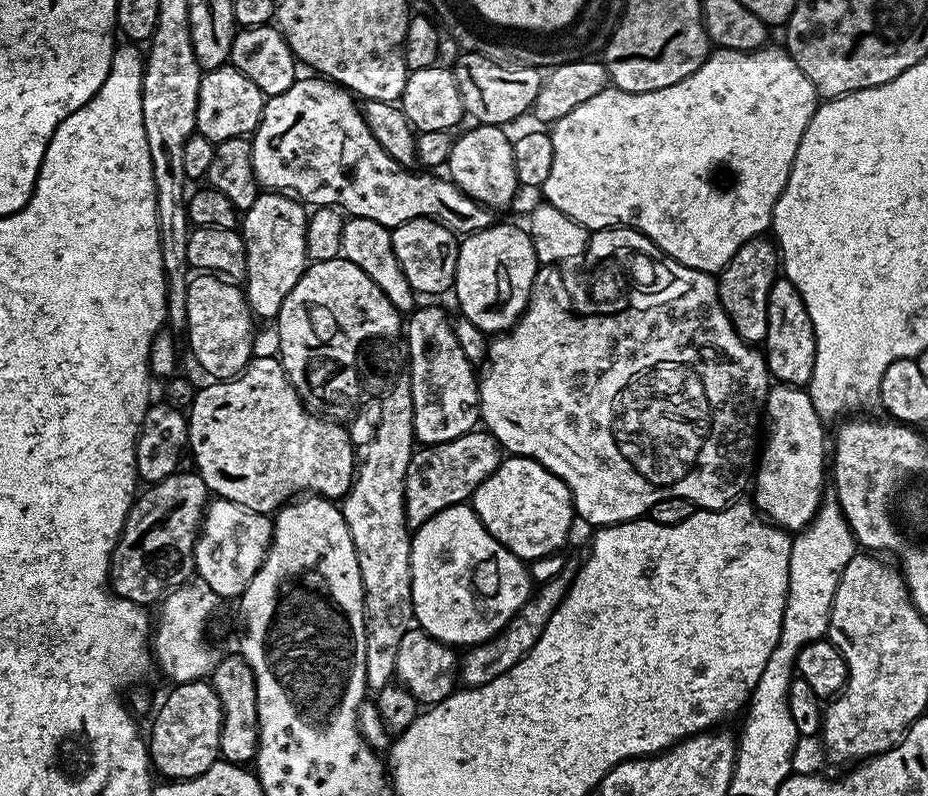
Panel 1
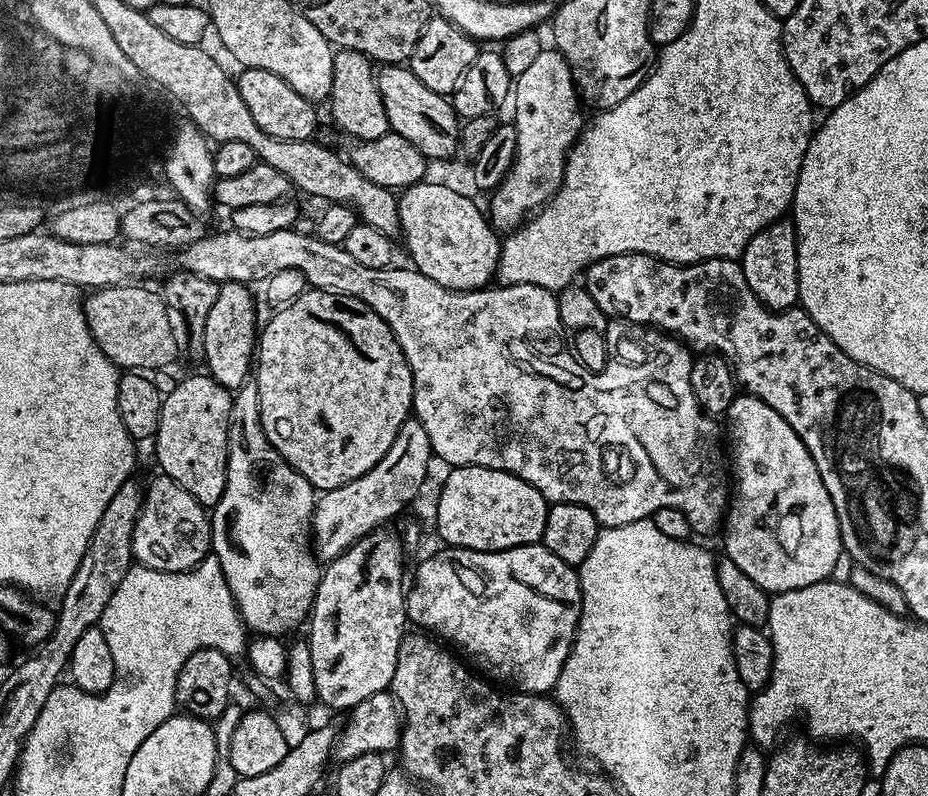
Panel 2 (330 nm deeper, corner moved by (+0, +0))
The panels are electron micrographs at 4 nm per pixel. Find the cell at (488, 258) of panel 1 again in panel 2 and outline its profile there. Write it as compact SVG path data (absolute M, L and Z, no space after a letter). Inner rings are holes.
M411 184L399 193L400 231L404 248L408 251L411 267L426 274L438 286L446 286L455 292L475 292L477 288L486 288L493 283L496 267L500 261L501 237L492 227L483 207L479 208L468 196L463 196L456 188L448 184Z

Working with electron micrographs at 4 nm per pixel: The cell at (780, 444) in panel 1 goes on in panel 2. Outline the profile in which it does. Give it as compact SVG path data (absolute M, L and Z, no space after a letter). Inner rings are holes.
M738 394L734 402L730 402L727 420L726 440L731 455L733 452L736 457L730 460L734 487L722 525L723 555L732 560L734 566L746 574L746 578L758 582L758 586L762 586L762 590L769 594L798 590L802 586L829 579L842 555L840 523L834 502L830 502L830 494L826 494L826 486L818 474L818 466L810 450L806 450L802 438L794 434L790 422L786 422L786 418L782 418L774 406L766 406L766 402L757 396Z

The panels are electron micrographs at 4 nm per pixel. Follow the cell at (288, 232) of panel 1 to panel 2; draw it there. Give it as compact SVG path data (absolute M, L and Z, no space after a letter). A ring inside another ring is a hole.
M220 284L218 299L210 309L204 327L202 357L208 363L207 371L216 381L229 390L241 388L254 368L254 353L258 348L258 323L256 304L252 301L253 289L247 284Z

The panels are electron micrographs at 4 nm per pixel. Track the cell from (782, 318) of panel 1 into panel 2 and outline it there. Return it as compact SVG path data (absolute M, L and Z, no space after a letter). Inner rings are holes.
M781 218L767 224L746 246L742 257L742 267L750 290L759 300L773 310L797 307L800 291L798 290L798 242L796 227L791 219Z

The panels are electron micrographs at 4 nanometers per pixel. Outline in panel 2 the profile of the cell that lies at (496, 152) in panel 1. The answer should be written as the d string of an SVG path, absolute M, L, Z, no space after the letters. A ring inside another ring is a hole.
M384 66L376 77L382 102L386 106L386 118L391 131L398 133L406 142L414 142L418 150L429 161L448 160L457 155L460 146L461 121L452 108L449 97L434 94L427 86L422 86L418 78L407 66Z

